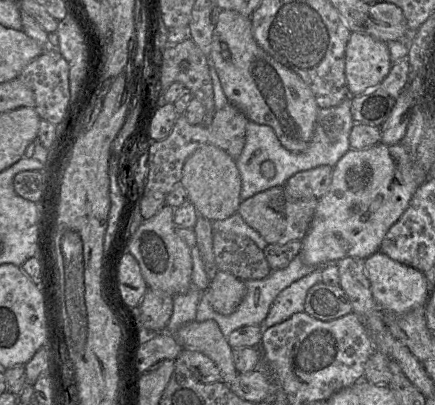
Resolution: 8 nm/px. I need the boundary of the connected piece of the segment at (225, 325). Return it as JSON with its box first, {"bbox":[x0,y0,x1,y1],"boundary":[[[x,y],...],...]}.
{"bbox":[195,254,316,338],"boundary":[[[299,254],[286,268],[272,270],[267,277],[260,280],[245,280],[244,282],[247,289],[246,294],[239,307],[232,314],[227,316],[217,313],[212,308],[209,301],[209,292],[207,288],[207,290],[201,291],[201,297],[198,303],[195,320],[198,322],[214,320],[219,325],[221,332],[226,338],[231,334],[232,331],[243,326],[260,325],[263,327],[263,322],[266,319],[270,307],[272,306],[278,294],[290,286],[293,282],[312,273],[315,269],[316,266],[306,265]]]}

